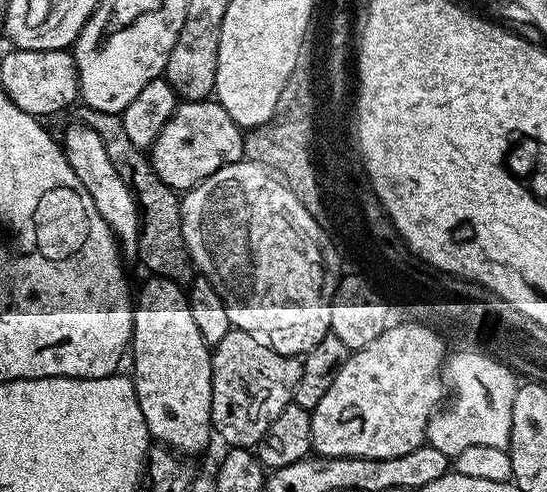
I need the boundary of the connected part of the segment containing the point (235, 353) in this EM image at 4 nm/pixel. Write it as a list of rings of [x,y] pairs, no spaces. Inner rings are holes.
[[[234,328],[225,336],[225,340],[214,343],[211,352],[211,379],[213,380],[213,404],[211,405],[211,425],[214,433],[219,434],[228,443],[231,448],[255,448],[258,447],[261,436],[265,436],[265,432],[269,432],[269,424],[273,424],[273,420],[277,420],[277,416],[281,416],[281,412],[285,412],[285,408],[292,405],[295,397],[295,389],[297,388],[297,380],[301,380],[302,361],[298,357],[290,354],[282,354],[274,350],[264,339],[245,332],[244,330],[236,330]]]

